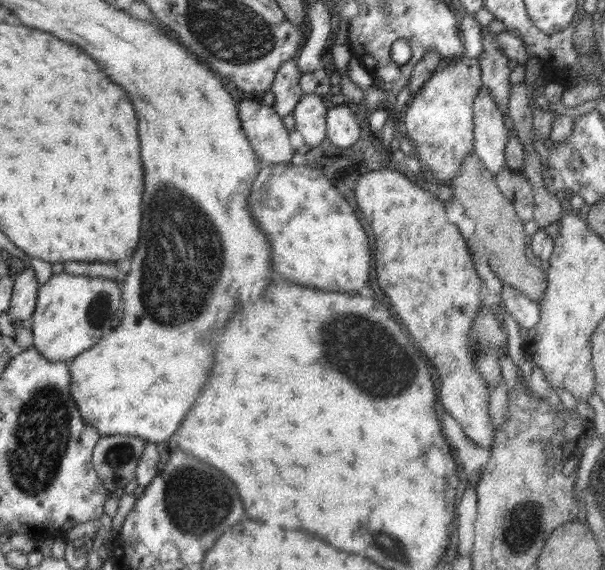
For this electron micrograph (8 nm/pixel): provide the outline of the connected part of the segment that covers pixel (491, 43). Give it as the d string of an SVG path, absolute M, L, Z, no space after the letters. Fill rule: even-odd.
M482 28L483 52L477 59L480 65L482 84L489 96L498 105L502 115L507 113L511 84L509 83L508 57L498 48L494 34Z

